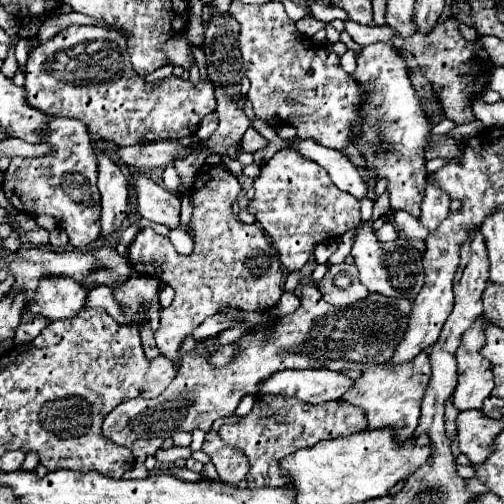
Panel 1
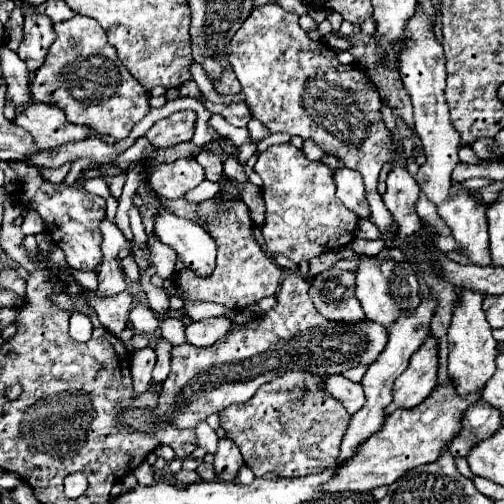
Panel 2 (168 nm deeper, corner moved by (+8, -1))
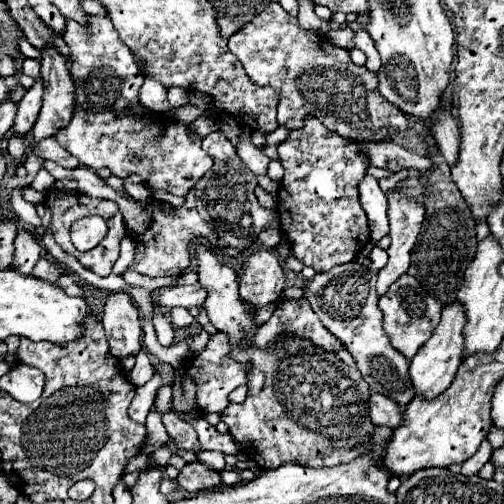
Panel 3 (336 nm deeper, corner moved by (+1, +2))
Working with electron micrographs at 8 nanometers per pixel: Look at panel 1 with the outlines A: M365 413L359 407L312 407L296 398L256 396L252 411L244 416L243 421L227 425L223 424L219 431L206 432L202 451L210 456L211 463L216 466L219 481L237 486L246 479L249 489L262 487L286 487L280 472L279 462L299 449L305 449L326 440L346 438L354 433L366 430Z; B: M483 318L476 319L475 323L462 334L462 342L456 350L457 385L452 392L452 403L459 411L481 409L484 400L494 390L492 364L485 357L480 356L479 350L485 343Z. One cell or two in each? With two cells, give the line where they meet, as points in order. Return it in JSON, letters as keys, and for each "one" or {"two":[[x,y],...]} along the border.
{"A":{"two":[[217,432],[225,443],[238,450],[247,460],[248,469],[245,478]]},"B":"one"}

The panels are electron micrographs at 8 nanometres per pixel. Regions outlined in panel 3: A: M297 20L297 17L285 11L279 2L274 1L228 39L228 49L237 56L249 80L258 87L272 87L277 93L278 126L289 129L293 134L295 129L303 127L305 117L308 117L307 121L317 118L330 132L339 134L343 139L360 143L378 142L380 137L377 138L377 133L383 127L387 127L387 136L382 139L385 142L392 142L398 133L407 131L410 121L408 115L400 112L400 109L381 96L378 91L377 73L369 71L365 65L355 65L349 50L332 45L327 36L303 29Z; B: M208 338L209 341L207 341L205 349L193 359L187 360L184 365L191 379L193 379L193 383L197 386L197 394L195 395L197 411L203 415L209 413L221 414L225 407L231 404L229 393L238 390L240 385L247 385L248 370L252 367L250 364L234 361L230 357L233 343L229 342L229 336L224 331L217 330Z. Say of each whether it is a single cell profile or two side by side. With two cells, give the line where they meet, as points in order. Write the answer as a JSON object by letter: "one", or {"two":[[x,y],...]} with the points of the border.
{"A":"one","B":"one"}

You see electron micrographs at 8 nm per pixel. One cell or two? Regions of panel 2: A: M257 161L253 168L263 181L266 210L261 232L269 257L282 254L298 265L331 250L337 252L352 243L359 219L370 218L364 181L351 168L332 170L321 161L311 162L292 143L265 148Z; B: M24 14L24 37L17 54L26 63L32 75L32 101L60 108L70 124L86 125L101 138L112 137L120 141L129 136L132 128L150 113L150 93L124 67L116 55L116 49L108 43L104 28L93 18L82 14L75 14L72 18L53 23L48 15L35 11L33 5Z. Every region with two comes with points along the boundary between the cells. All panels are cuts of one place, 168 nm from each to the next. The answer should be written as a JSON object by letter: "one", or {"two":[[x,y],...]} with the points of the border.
{"A":{"two":[[335,170],[333,172],[335,195],[358,219]]},"B":{"two":[[53,23],[52,27],[55,32],[55,38],[49,46],[44,61],[32,76]]}}

